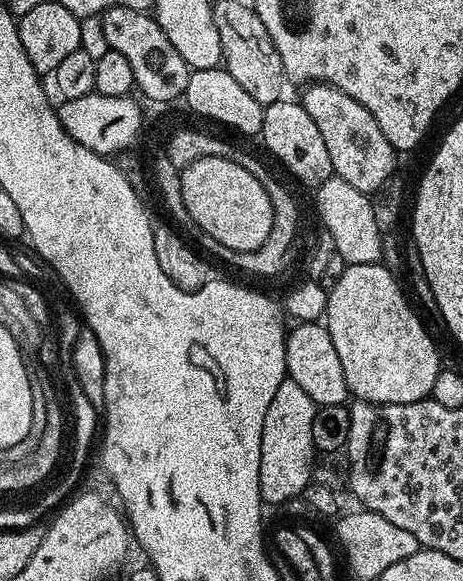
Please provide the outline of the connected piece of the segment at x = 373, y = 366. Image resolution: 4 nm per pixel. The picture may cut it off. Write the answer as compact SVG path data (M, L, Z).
M382 263L347 264L344 275L340 275L340 279L326 295L324 324L332 339L332 347L336 347L336 355L340 355L340 367L344 367L347 390L357 400L366 401L370 405L416 403L427 400L440 368L438 349L434 346L429 331L422 326L421 319L414 314L413 307L406 302L397 280L399 278L387 271Z

